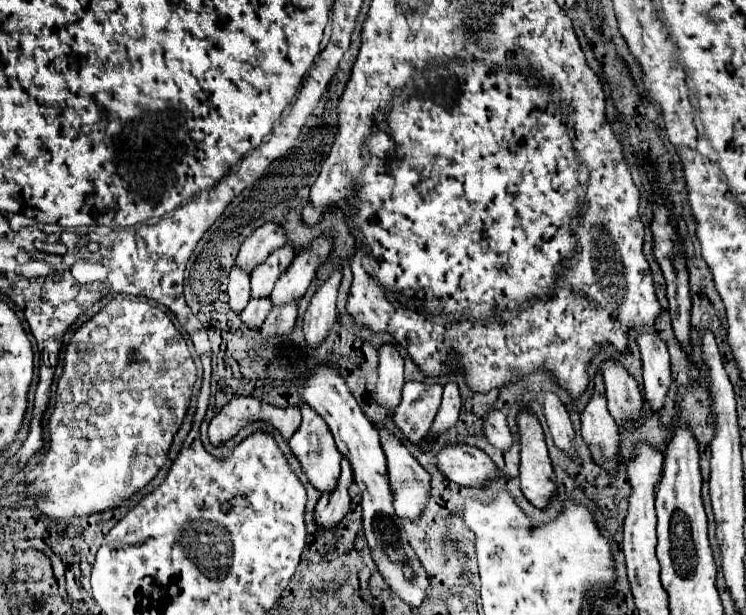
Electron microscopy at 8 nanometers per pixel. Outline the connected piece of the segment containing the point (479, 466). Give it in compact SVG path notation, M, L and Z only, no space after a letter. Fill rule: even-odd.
M447 443L435 455L437 469L453 483L465 487L479 487L487 479L495 479L501 471L487 457L485 451L467 443Z

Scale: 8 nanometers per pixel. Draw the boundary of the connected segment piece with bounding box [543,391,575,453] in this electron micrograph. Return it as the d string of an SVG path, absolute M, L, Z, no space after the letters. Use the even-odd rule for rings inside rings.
M553 391L545 393L543 409L545 409L547 425L549 425L549 431L551 431L555 445L567 453L573 453L575 431L573 431L573 425L571 425L571 419L569 419L565 405L561 403L561 399Z

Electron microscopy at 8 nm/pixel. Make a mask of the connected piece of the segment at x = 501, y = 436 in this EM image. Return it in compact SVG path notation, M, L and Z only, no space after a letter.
M499 409L487 411L487 417L483 419L483 435L491 441L491 445L495 445L499 449L509 449L513 443L505 415Z

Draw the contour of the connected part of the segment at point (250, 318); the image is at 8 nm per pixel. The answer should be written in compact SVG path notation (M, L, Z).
M251 297L247 307L241 311L243 323L247 323L249 327L261 327L261 323L265 321L265 315L269 313L269 307L271 307L269 297Z

